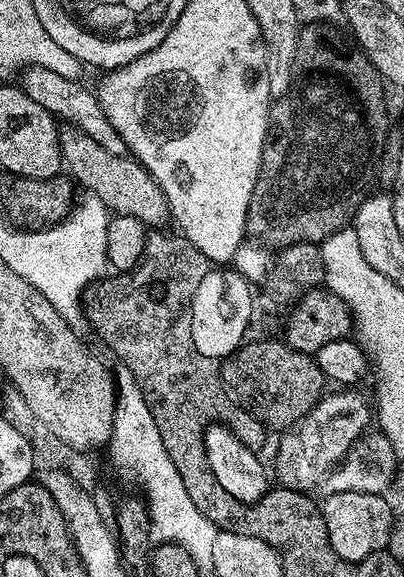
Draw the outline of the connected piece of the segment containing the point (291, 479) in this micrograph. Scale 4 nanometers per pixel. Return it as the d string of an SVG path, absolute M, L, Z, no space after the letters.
M339 388L336 389L336 394L331 394L331 392L324 393L323 397L319 400L319 405L317 409L308 417L306 420L299 423L297 426L292 426L290 430L286 431L282 435L283 438L279 442L279 451L275 454L275 470L273 466L273 474L275 477L275 474L277 477L279 477L279 482L281 485L283 485L282 489L287 492L311 492L311 489L314 488L314 486L317 486L317 488L322 487L324 485L324 482L326 481L328 475L332 472L332 470L339 465L341 461L343 461L344 458L346 458L348 452L352 449L352 447L355 445L356 442L358 442L361 438L363 438L365 431L372 425L373 422L373 406L371 403L371 406L369 403L366 402L365 399L362 398L361 395L358 393L360 392L358 389L355 388Z

